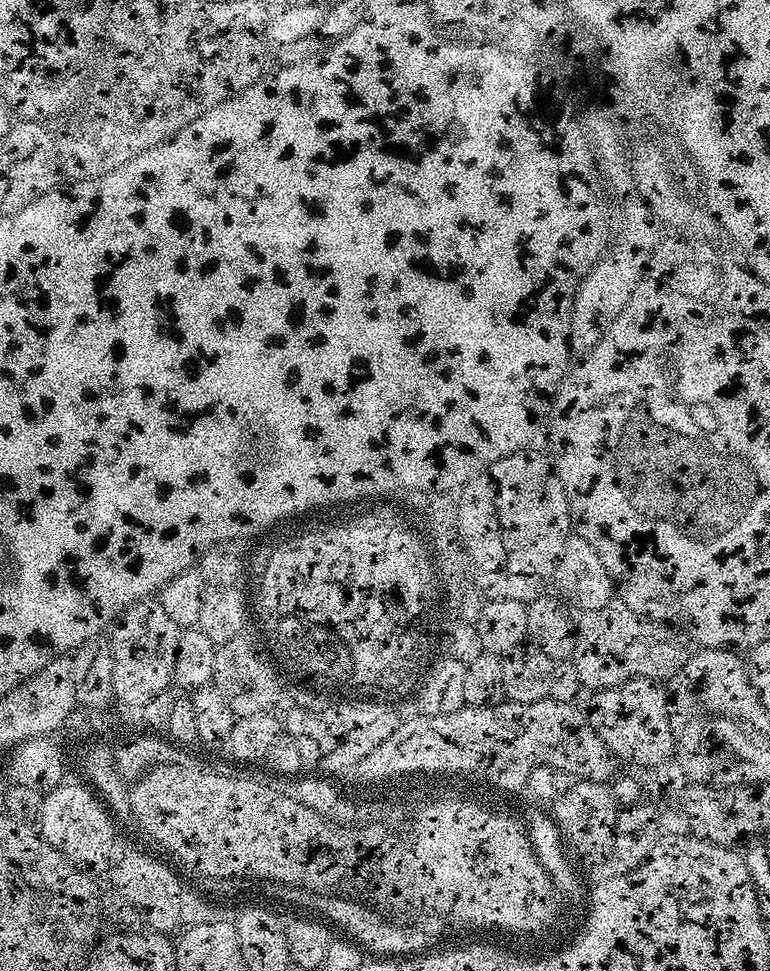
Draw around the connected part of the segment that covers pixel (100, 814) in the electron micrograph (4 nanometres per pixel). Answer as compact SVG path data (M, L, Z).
M65 782L43 793L38 831L46 842L50 842L50 846L54 846L54 850L58 850L68 861L81 869L107 869L113 859L112 847L116 844L116 828L112 825L107 811L109 812L109 809L91 787L83 788L80 784Z

